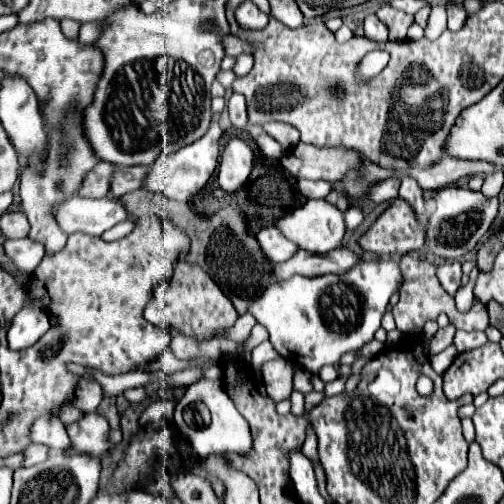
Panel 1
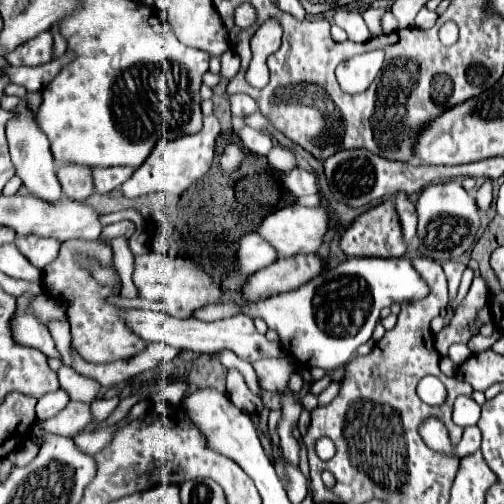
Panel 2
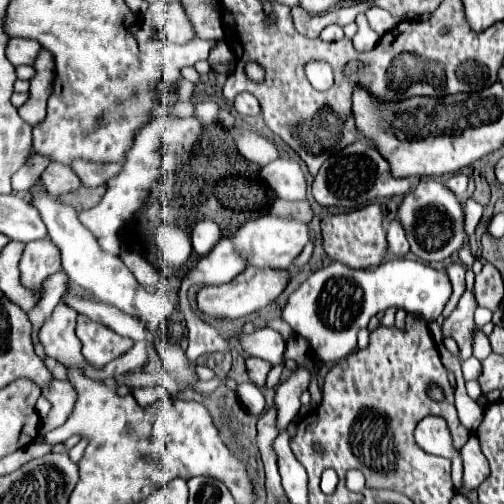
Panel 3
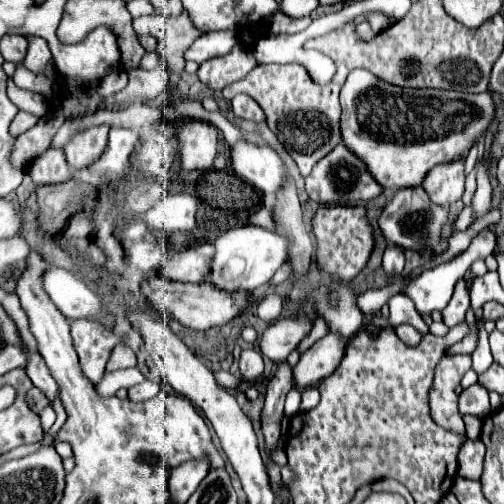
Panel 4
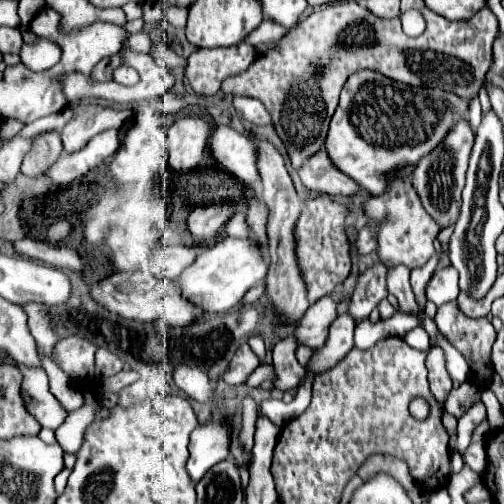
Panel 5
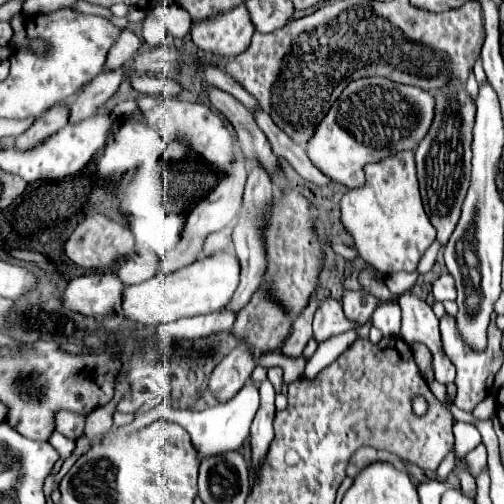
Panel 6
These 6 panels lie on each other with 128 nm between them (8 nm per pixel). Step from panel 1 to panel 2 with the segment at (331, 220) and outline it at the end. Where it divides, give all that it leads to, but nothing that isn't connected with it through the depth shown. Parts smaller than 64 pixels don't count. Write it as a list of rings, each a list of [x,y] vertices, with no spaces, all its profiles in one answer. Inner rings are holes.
[[[294,204],[294,206],[286,206],[286,208],[272,212],[256,232],[260,236],[264,236],[280,252],[280,256],[288,258],[288,256],[294,256],[294,254],[318,252],[328,228],[330,228],[330,212],[328,212],[326,206],[308,208],[308,206]]]

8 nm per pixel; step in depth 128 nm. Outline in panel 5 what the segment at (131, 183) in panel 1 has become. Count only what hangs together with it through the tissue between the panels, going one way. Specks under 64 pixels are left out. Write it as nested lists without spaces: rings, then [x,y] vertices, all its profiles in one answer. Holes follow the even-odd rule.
[[[80,106],[74,110],[76,116],[62,130],[62,144],[66,154],[74,154],[88,144],[98,132],[108,128],[120,128],[128,120],[126,112],[116,112],[100,106]]]

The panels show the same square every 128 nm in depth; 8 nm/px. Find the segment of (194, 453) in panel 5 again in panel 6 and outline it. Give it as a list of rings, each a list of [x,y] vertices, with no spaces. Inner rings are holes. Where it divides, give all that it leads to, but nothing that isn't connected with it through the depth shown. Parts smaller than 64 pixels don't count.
[[[348,330],[342,332],[340,336],[332,336],[332,340],[326,340],[324,344],[318,344],[318,350],[314,352],[314,356],[308,360],[306,370],[302,376],[306,376],[306,380],[314,380],[328,364],[332,364],[354,340],[358,338],[356,330]],[[246,384],[232,400],[224,402],[224,404],[216,404],[212,408],[206,408],[202,412],[198,410],[176,410],[166,402],[154,407],[140,421],[142,425],[149,425],[158,419],[164,419],[172,422],[180,422],[182,428],[186,428],[186,432],[190,434],[190,440],[198,452],[200,460],[206,460],[210,456],[216,454],[224,454],[224,452],[234,452],[240,450],[244,440],[248,438],[248,426],[252,424],[254,414],[260,408],[260,396],[258,396],[258,388],[254,384]]]

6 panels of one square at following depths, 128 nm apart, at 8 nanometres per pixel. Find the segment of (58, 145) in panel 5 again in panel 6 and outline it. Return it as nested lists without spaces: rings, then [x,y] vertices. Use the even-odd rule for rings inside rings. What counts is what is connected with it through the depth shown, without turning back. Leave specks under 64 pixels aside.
[[[64,106],[50,108],[24,134],[20,134],[16,138],[16,148],[20,148],[22,152],[32,150],[38,144],[42,144],[44,140],[48,140],[50,136],[54,136],[56,132],[60,132],[64,128],[64,124],[68,124],[68,110]]]

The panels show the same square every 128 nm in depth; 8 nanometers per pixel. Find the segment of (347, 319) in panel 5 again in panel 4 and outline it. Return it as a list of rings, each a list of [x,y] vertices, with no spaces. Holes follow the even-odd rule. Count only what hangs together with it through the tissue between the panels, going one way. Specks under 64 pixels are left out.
[[[326,334],[324,338],[320,338],[310,350],[300,356],[300,362],[294,366],[294,386],[306,388],[308,384],[318,384],[324,376],[330,376],[338,368],[346,344],[348,340],[336,334]]]

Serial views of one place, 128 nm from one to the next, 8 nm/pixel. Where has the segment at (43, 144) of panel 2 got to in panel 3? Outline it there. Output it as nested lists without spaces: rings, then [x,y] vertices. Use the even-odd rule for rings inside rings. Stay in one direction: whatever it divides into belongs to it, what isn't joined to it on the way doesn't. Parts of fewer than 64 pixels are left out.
[[[40,180],[30,188],[30,196],[32,196],[32,204],[38,208],[42,220],[44,220],[44,224],[48,228],[48,238],[62,252],[62,270],[66,272],[70,282],[90,290],[100,302],[112,304],[112,306],[120,308],[122,312],[140,316],[140,320],[148,320],[148,324],[152,324],[152,328],[156,328],[156,332],[160,328],[164,328],[164,320],[174,314],[174,306],[170,302],[158,298],[156,294],[146,292],[136,282],[132,272],[124,266],[124,262],[118,256],[106,254],[98,246],[98,242],[92,236],[92,232],[80,224],[78,212],[70,204],[62,202],[60,198],[52,196],[50,192],[46,192],[44,184]]]

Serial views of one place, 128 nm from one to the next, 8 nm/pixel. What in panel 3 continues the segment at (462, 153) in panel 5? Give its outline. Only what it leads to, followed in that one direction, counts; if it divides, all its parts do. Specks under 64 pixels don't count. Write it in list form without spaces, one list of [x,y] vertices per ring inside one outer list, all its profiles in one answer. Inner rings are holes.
[[[456,174],[456,176],[446,178],[444,184],[448,184],[448,188],[452,188],[452,192],[456,192],[456,196],[462,196],[462,192],[466,192],[466,188],[468,188],[468,176]]]

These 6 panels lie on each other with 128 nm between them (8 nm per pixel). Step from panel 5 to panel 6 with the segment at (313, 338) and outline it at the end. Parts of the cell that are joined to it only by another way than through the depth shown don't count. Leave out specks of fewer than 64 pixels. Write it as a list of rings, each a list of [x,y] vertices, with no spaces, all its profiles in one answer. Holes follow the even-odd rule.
[[[324,298],[314,314],[314,322],[312,322],[312,338],[316,342],[324,342],[340,332],[350,330],[352,324],[348,324],[344,320],[344,312],[342,312],[342,304],[334,298]]]

